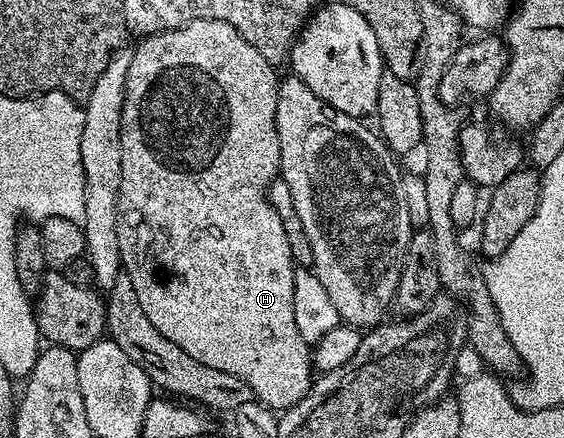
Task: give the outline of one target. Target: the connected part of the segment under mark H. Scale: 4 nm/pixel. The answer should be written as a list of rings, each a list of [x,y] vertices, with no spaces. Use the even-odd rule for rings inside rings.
[[[196,18],[189,21],[187,25],[180,26],[179,29],[165,30],[163,33],[146,35],[141,44],[135,46],[132,51],[132,60],[127,76],[125,77],[125,99],[123,100],[123,112],[121,113],[121,143],[123,144],[123,180],[119,180],[119,204],[117,205],[117,231],[119,232],[119,248],[121,249],[122,269],[126,271],[135,288],[135,296],[139,296],[139,304],[143,304],[143,312],[147,312],[147,320],[171,340],[171,344],[179,344],[187,356],[199,360],[199,364],[207,364],[207,368],[219,368],[223,372],[231,372],[231,376],[239,376],[251,388],[254,399],[262,402],[274,412],[284,412],[291,409],[296,402],[303,400],[303,396],[309,390],[315,381],[315,367],[311,357],[310,343],[299,336],[299,327],[295,324],[295,263],[291,244],[287,244],[287,232],[283,228],[283,220],[271,208],[269,195],[267,193],[269,186],[278,177],[281,169],[281,157],[279,156],[279,136],[275,128],[275,114],[278,108],[278,88],[279,74],[276,74],[276,67],[269,62],[265,56],[254,45],[248,44],[247,40],[237,29],[231,27],[226,21],[215,20],[214,18]]]

